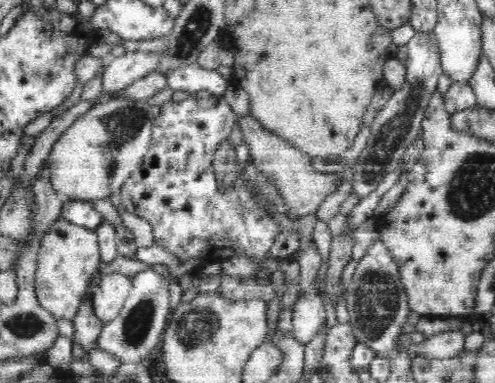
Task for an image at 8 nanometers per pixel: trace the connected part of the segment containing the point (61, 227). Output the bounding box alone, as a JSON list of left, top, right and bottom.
[35,219,100,323]

